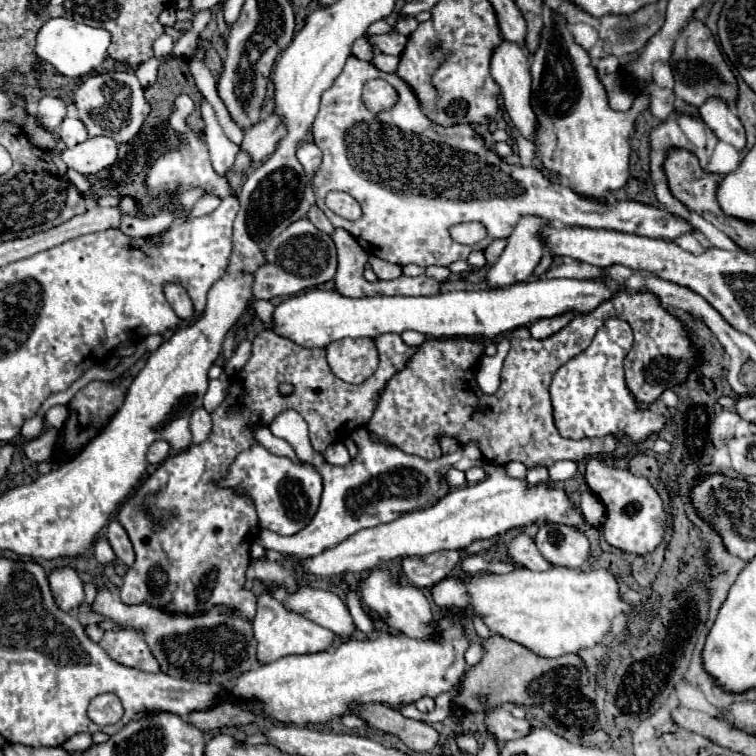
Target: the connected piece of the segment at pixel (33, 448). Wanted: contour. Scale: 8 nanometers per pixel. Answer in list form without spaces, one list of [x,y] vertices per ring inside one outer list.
[[[46,429],[38,439],[32,439],[26,447],[24,453],[30,461],[46,461],[54,455],[54,445],[58,441],[58,429]]]

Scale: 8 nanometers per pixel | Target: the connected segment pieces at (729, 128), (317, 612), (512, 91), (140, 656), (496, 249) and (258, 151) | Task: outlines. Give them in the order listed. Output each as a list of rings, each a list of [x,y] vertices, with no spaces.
[[[708,99],[700,109],[700,119],[704,117],[704,123],[714,131],[714,135],[736,147],[736,151],[742,151],[746,147],[746,133],[742,129],[742,123],[738,121],[738,115],[720,99]]]
[[[274,587],[272,595],[286,605],[286,609],[342,635],[354,633],[354,621],[348,613],[348,607],[342,599],[326,589],[318,587],[298,587],[296,591],[288,591],[286,587]]]
[[[502,41],[500,47],[494,49],[492,61],[490,61],[490,71],[494,81],[500,85],[502,97],[504,97],[504,107],[514,123],[514,127],[530,141],[534,141],[534,125],[538,125],[538,121],[534,121],[534,109],[530,105],[530,59],[528,53],[524,49],[520,49],[516,43],[510,41]]]
[[[132,629],[106,631],[98,645],[120,665],[126,665],[132,669],[142,669],[144,673],[158,673],[160,671],[148,645]]]
[[[498,239],[498,241],[492,241],[486,249],[484,249],[484,255],[486,255],[486,261],[488,263],[496,263],[496,259],[502,255],[506,247],[506,239]]]
[[[272,113],[244,133],[242,147],[252,155],[254,163],[260,163],[278,147],[282,137],[286,137],[286,125],[282,125],[282,117],[274,117]]]

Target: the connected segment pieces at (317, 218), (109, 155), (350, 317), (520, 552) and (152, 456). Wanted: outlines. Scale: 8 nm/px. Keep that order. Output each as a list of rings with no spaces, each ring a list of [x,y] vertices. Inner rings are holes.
[[[312,205],[310,209],[308,209],[308,215],[306,215],[320,231],[324,231],[324,233],[332,233],[334,231],[334,225],[326,219],[326,215],[322,213],[322,209],[318,209],[318,205]]]
[[[90,137],[72,149],[64,149],[60,157],[70,169],[92,175],[116,161],[116,143],[110,137]]]
[[[538,279],[538,281],[526,281],[518,285],[510,285],[508,289],[486,289],[486,291],[446,291],[430,297],[344,297],[336,291],[326,289],[310,289],[306,293],[288,297],[280,305],[276,305],[272,313],[272,321],[266,323],[266,327],[280,337],[286,337],[302,347],[326,347],[336,339],[344,337],[378,337],[382,333],[402,333],[406,329],[420,331],[428,337],[486,337],[494,339],[506,331],[528,327],[536,319],[542,317],[556,317],[566,311],[576,313],[588,313],[596,309],[602,301],[610,299],[612,293],[606,289],[604,283],[596,281],[576,281],[576,279]]]
[[[526,533],[518,535],[516,539],[512,539],[508,543],[508,553],[512,557],[512,561],[520,567],[532,569],[532,571],[548,571],[552,565],[540,555],[538,547],[534,545],[532,537],[528,537]]]
[[[158,439],[158,441],[154,441],[154,443],[150,445],[146,459],[148,459],[148,463],[162,463],[162,461],[168,457],[168,453],[170,453],[168,441]]]

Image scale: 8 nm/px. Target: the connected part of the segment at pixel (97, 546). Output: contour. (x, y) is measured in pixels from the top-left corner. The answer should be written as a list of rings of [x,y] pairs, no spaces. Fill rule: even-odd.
[[[102,535],[94,541],[94,557],[96,557],[100,563],[110,563],[110,561],[116,559],[112,547],[108,545],[106,537],[102,537]]]

